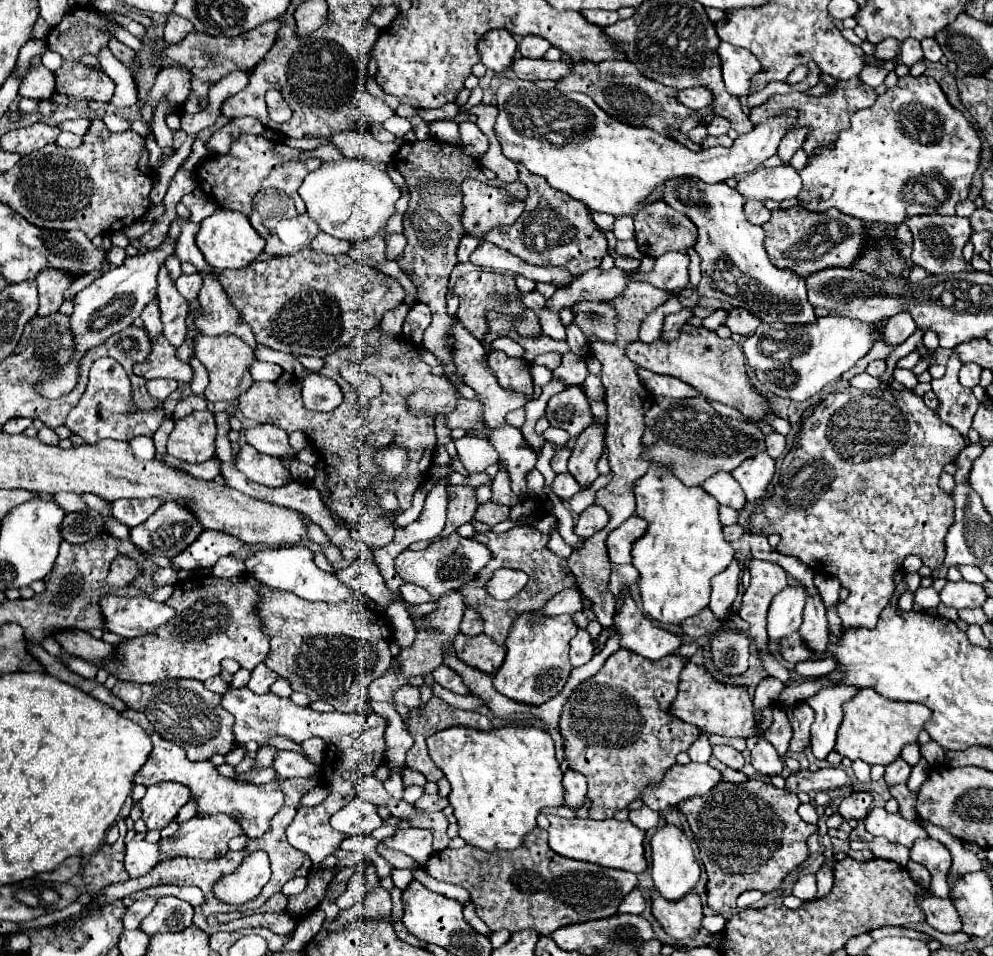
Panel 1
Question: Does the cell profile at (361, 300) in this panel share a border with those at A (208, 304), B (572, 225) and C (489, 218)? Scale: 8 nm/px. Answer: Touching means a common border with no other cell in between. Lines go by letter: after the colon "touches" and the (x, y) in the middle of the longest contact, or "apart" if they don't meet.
A: touches (236, 306)
B: apart
C: apart

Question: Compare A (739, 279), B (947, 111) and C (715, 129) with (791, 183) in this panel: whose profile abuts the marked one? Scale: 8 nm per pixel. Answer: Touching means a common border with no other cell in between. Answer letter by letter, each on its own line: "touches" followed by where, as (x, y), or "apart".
A: touches (740, 193)
B: touches (801, 183)
C: apart

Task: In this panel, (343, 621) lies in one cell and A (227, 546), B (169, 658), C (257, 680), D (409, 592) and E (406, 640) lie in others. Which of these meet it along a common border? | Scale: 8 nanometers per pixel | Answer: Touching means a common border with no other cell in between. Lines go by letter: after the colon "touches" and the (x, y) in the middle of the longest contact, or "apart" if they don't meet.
A: apart
B: touches (263, 625)
C: touches (271, 668)
D: apart
E: touches (389, 627)

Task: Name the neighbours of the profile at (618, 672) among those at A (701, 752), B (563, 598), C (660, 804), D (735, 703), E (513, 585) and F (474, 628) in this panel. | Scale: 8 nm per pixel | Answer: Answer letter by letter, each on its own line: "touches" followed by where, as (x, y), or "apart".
A: touches (692, 743)
B: apart
C: touches (659, 782)
D: touches (676, 697)
E: apart
F: apart

